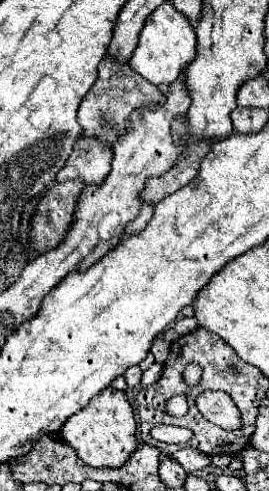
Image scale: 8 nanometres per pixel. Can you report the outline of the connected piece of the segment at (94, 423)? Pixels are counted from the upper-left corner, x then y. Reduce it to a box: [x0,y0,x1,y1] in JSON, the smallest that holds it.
[61,389,137,469]

